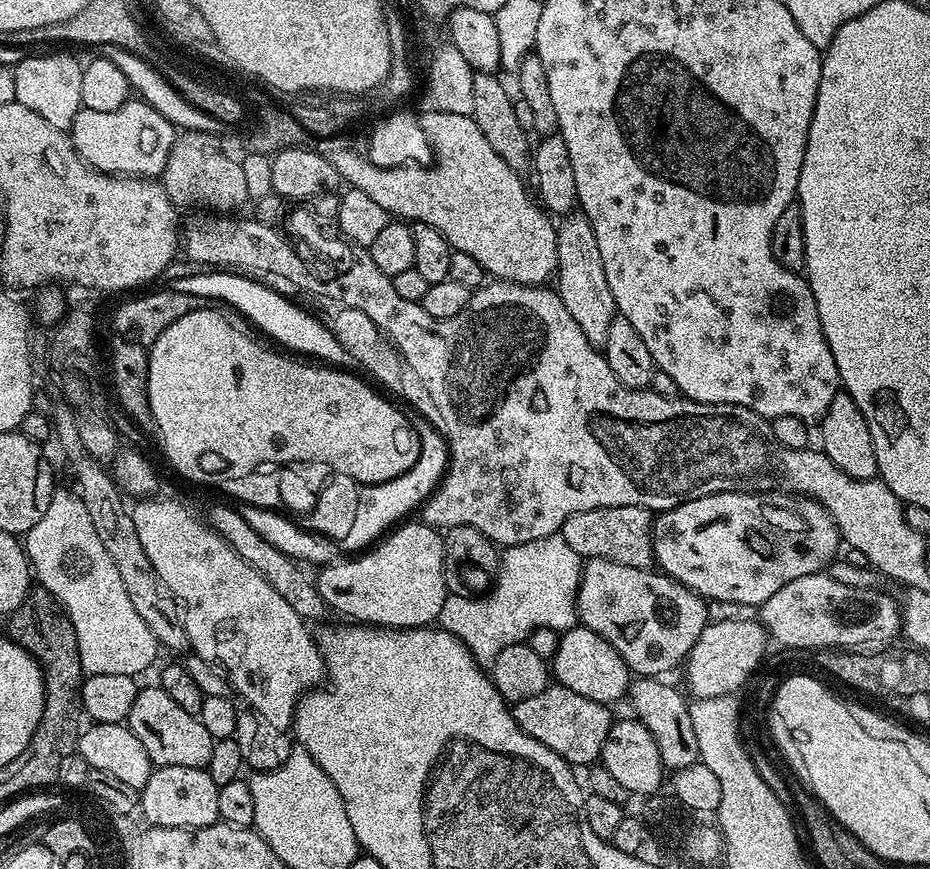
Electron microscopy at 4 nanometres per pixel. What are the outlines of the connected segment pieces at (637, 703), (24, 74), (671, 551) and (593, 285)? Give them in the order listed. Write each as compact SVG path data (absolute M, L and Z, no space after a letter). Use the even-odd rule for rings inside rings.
M636 678L630 685L630 701L635 719L641 720L654 734L654 742L658 742L660 757L665 769L675 770L697 763L700 759L698 737L694 735L694 721L690 719L689 701L684 700L685 693L671 688L660 678Z
M48 52L45 56L25 55L24 60L18 61L12 68L14 74L14 94L16 95L15 103L26 106L26 110L34 110L38 118L46 118L50 126L62 128L65 130L72 128L74 118L81 110L82 98L82 74L84 69L81 61L76 61L68 52Z
M715 492L702 498L684 500L678 506L661 512L652 522L652 555L659 571L672 580L677 580L679 584L686 585L690 590L694 590L699 596L703 596L705 601L717 600L718 602L734 602L745 606L759 606L766 602L773 594L778 594L786 582L794 582L794 578L806 578L806 574L824 572L828 565L837 559L836 551L842 548L842 537L840 528L834 522L834 518L816 500L807 496L797 496L786 492Z
M569 214L559 221L556 230L555 291L560 293L562 306L570 310L574 322L578 322L582 334L590 343L602 346L610 322L617 316L614 294L606 282L606 270L602 270L602 254L598 250L598 238L583 214Z

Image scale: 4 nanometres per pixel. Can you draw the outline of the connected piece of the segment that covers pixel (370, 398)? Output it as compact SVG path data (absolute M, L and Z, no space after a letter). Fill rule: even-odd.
M205 306L186 314L186 318L178 318L178 322L170 322L170 326L166 326L166 330L162 330L162 334L148 348L148 405L156 423L160 444L164 447L164 456L172 463L172 468L178 475L185 476L188 480L197 480L200 486L206 486L209 480L220 480L220 476L240 476L240 472L248 472L248 468L252 468L252 464L260 464L260 460L317 460L321 466L329 464L338 475L344 476L340 478L365 486L398 478L418 462L420 442L411 419L407 415L404 417L391 404L393 401L387 395L379 396L375 392L377 389L367 379L359 380L352 370L321 366L319 363L305 362L295 355L285 354L269 346L263 339L255 340L234 321L227 320L222 313L215 312L212 308L215 307Z

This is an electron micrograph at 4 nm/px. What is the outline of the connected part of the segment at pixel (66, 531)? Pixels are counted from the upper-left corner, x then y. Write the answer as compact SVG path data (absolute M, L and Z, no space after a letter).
M60 488L53 491L46 512L28 533L25 533L24 545L37 583L60 604L71 620L71 625L76 632L81 666L83 666L85 675L126 674L127 676L138 676L141 675L140 672L153 664L158 652L160 653L159 642L148 630L146 622L140 618L133 603L128 599L119 571L114 566L108 551L104 549L86 505L77 491L70 492L60 490Z

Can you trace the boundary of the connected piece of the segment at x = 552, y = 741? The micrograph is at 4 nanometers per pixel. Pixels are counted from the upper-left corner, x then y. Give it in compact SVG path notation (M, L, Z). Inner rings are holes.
M555 682L549 683L542 694L511 705L511 709L514 722L518 722L525 734L538 738L542 746L550 746L554 754L573 766L592 766L600 760L600 751L614 723L613 709L609 705L582 698L582 694L574 694L574 690L566 690L566 686Z

